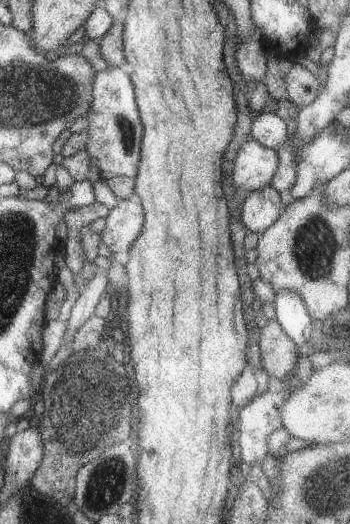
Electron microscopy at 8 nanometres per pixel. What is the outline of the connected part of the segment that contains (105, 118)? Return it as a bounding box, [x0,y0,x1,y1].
[85,67,141,181]

